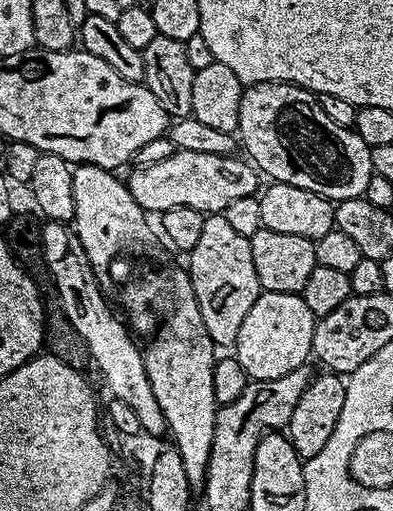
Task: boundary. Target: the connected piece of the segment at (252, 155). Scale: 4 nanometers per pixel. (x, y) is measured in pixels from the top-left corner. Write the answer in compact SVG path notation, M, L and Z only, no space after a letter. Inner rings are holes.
M252 83L242 88L237 139L242 150L243 147L247 150L246 158L264 176L267 174L268 180L276 183L297 186L299 189L308 190L332 201L362 196L373 174L370 150L362 145L356 146L355 155L344 160L336 146L337 143L302 113L299 102L302 92L303 88L295 86L294 83Z

